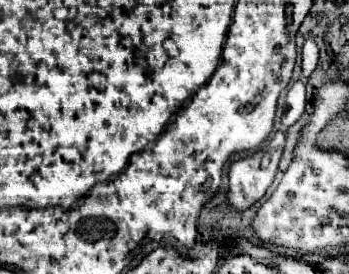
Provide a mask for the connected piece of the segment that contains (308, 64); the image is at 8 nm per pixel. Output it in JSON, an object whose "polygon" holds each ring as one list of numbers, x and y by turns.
{"polygon":[[311,39,305,41,305,45,301,49,301,57,303,57,303,63,301,63,303,79,307,79,311,75,311,71,315,69,317,59,319,59,319,49,317,49,317,45]]}

